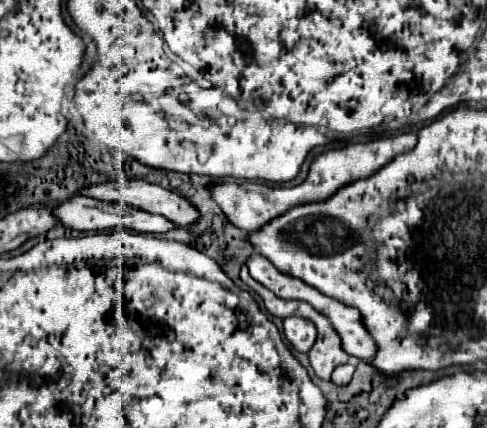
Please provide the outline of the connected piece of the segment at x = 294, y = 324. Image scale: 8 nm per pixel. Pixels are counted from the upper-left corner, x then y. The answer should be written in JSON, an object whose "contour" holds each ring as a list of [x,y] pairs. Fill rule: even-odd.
{"contour":[[[293,316],[293,318],[285,318],[283,326],[285,326],[285,336],[293,344],[295,350],[299,350],[299,352],[311,350],[311,346],[317,340],[317,328],[313,326],[313,322],[309,322],[301,316]]]}

